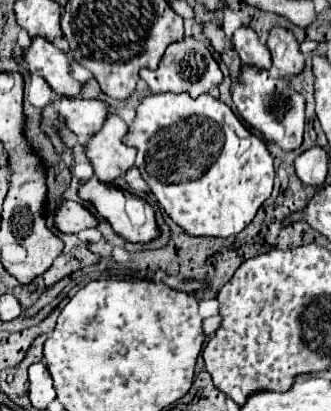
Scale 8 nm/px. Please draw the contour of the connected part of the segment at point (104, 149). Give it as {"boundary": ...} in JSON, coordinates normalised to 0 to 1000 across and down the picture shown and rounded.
{"boundary":[[[326,270],[308,314],[260,348],[260,382],[272,387],[290,431],[314,445],[338,445],[405,401],[411,363],[369,348],[375,319],[387,319],[375,290],[356,275]]]}

